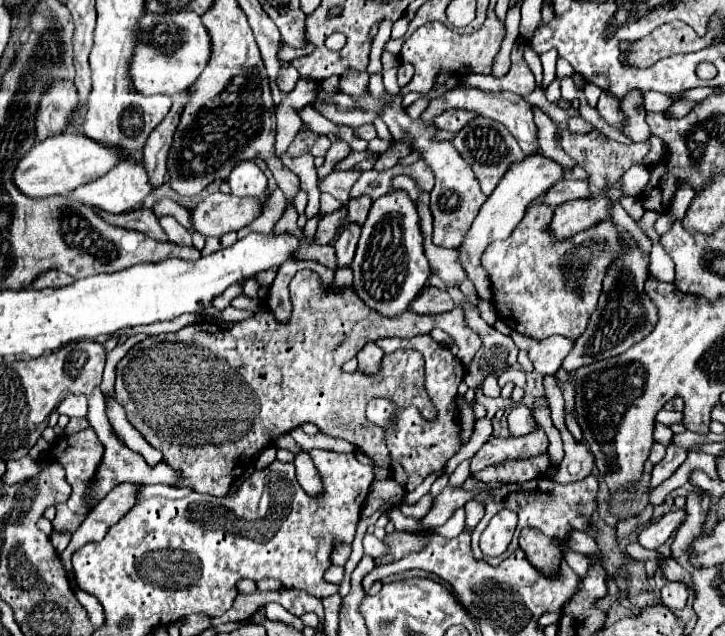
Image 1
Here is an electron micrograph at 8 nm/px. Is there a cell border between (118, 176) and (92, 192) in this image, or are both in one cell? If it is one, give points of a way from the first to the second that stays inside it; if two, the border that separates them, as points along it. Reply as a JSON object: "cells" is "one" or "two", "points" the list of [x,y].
{"cells":"one","points":[[106,188]]}

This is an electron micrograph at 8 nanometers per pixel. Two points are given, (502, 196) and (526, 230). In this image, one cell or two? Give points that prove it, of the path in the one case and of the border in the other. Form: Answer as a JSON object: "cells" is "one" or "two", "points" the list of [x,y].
{"cells":"two","points":[[481,261],[485,249],[493,241],[505,240],[513,234],[516,226],[523,220],[528,206],[536,201]]}

